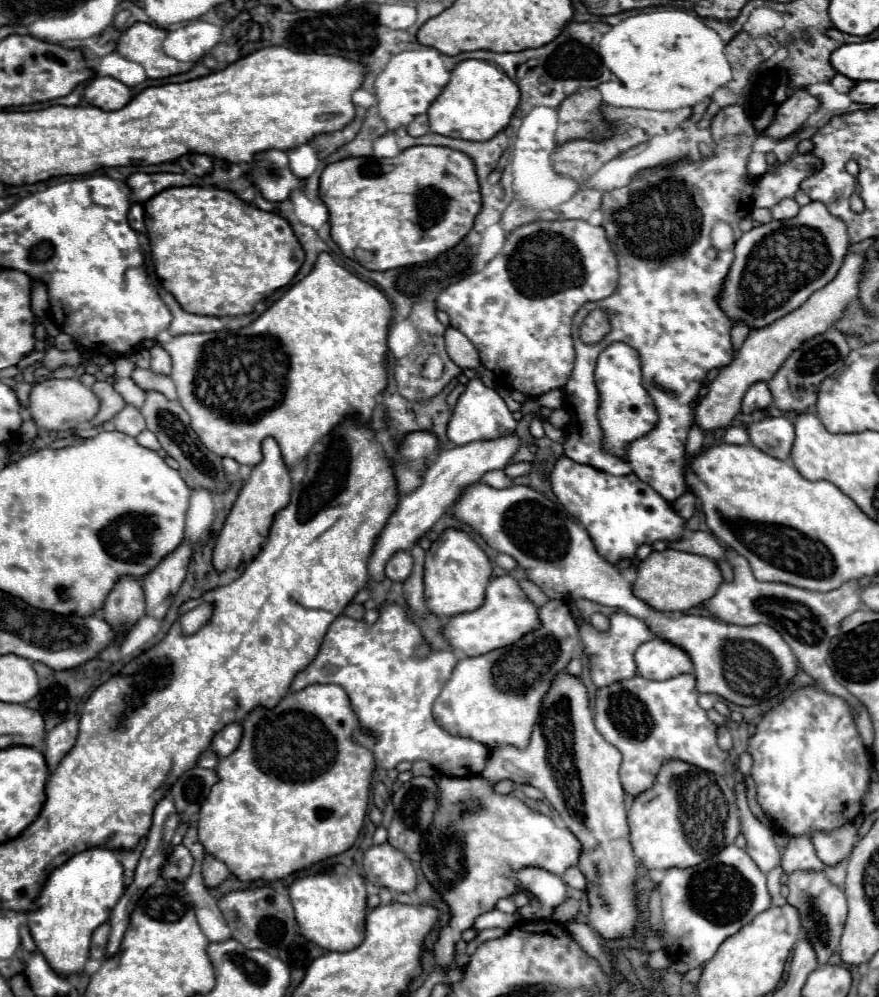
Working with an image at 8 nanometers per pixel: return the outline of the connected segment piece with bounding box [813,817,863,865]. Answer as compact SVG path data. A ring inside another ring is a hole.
M857 817L855 821L845 823L843 827L835 829L831 833L815 833L813 843L815 843L819 859L827 865L833 865L833 863L845 859L855 845L855 835L857 835L857 829L861 823L863 823L863 819Z

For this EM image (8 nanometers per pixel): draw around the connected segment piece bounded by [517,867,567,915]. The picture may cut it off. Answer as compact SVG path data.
M525 867L517 873L517 881L521 885L525 885L541 903L541 907L547 911L551 911L553 907L561 905L567 897L567 885L563 883L563 879L555 873L549 873L545 869L535 869L535 867Z

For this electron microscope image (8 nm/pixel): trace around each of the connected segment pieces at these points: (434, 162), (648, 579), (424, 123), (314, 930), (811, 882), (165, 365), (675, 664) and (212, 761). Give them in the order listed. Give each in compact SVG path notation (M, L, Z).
M435 145L409 147L379 165L373 165L369 157L347 157L329 163L321 173L319 197L329 209L331 239L339 245L345 257L371 271L387 271L435 259L455 247L471 231L473 219L481 209L481 193L473 161L461 151Z
M665 549L665 551L653 551L643 563L639 563L633 591L653 609L673 613L673 611L689 611L691 607L703 605L717 593L721 583L723 575L713 559L677 549Z
M427 115L415 117L415 121L411 121L411 125L407 125L407 133L413 135L413 137L421 137L421 135L429 133L429 119L427 119Z
M337 867L329 873L297 877L287 889L291 905L295 909L295 921L305 939L327 951L355 949L355 945L363 941L367 893L365 893L365 881L357 871Z
M795 871L789 875L789 897L787 905L799 909L801 917L801 931L803 937L813 945L817 961L825 965L831 957L831 953L837 949L845 917L847 917L847 899L841 887L833 885L823 871Z
M155 343L155 345L149 349L149 353L151 353L151 369L153 369L155 373L169 375L169 373L171 373L171 357L169 357L169 353L167 353L159 343Z
M651 639L643 643L635 651L635 663L637 663L637 673L641 677L657 681L665 681L693 671L691 659L685 655L685 651L661 639Z
M207 749L207 751L203 751L203 753L199 755L199 761L197 761L197 765L205 767L205 769L215 769L217 761L219 761L219 757L217 757L217 755L215 755L211 749Z

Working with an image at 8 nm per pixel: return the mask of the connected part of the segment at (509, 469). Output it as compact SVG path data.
M511 463L511 465L507 465L503 471L507 473L507 477L515 479L515 477L519 477L519 475L529 473L529 469L531 469L531 465L529 465L529 463Z

